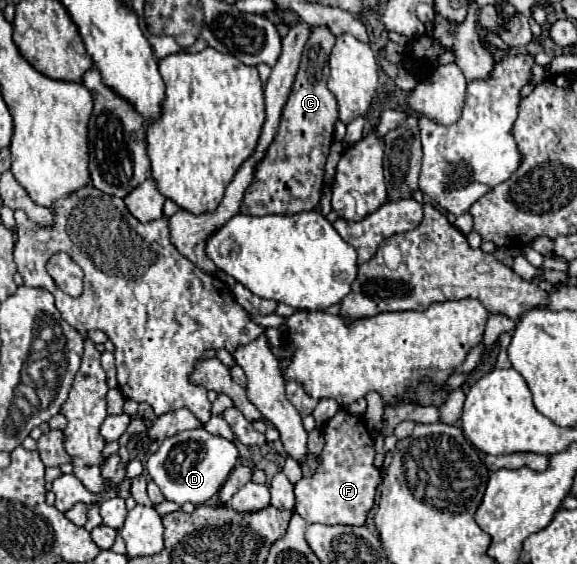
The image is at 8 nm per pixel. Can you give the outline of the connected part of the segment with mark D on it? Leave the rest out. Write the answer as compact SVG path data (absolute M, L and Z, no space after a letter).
M203 427L181 431L173 437L165 437L159 441L159 449L147 457L147 473L159 485L167 501L175 501L179 505L191 501L195 505L207 503L213 495L223 487L229 471L237 465L239 451L233 441L211 435Z

